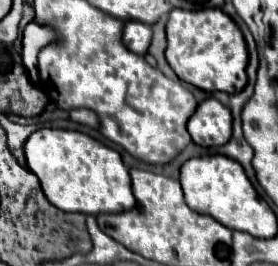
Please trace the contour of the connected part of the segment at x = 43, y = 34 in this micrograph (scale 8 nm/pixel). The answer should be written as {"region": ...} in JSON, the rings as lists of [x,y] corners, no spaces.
{"region":[[[30,21],[24,29],[24,37],[22,37],[22,61],[24,61],[24,67],[30,75],[30,81],[38,87],[43,88],[44,83],[42,83],[38,72],[38,51],[42,47],[46,47],[48,43],[54,43],[58,39],[55,31],[49,27],[44,27],[36,21]]]}

